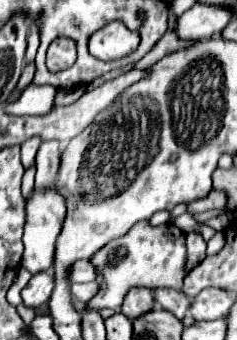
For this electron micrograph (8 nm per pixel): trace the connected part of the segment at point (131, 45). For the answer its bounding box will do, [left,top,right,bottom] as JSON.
[89,23,139,61]

